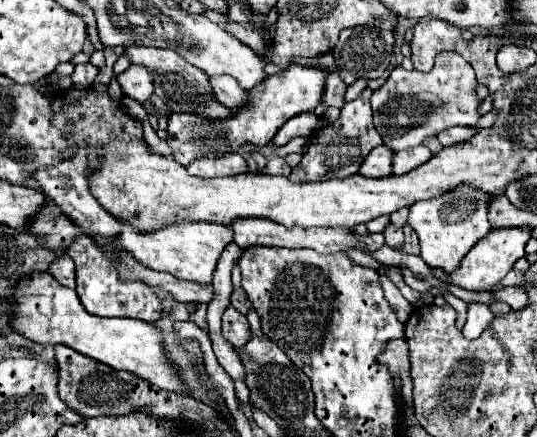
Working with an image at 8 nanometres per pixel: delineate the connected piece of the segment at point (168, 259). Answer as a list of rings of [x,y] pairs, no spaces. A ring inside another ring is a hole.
[[[193,223],[193,225],[171,225],[157,233],[137,233],[131,225],[123,225],[123,233],[117,237],[117,247],[129,251],[139,263],[153,271],[171,273],[177,279],[193,281],[199,285],[211,285],[219,255],[233,241],[233,231],[227,225],[217,223]]]

